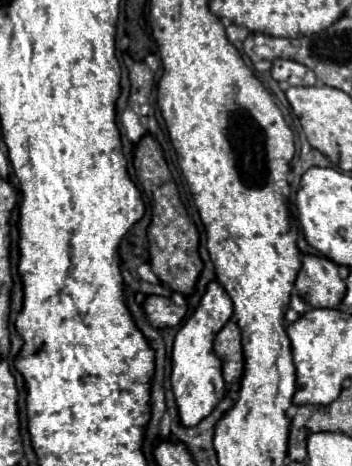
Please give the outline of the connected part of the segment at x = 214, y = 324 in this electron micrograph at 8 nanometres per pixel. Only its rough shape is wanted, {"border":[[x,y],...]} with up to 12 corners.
{"border":[[211,282],[175,336],[171,384],[185,428],[225,396],[217,332],[233,314]]}

